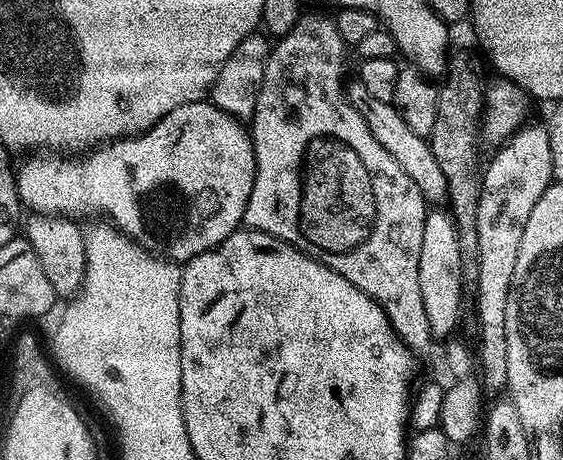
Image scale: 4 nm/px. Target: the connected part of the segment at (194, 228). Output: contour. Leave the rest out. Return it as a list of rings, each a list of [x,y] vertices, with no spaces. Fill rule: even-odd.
[[[209,100],[190,101],[186,105],[176,107],[168,115],[161,117],[151,129],[136,133],[132,137],[120,137],[107,140],[81,155],[59,155],[54,151],[42,151],[39,157],[30,157],[22,166],[17,166],[16,180],[18,183],[18,200],[38,215],[51,217],[67,217],[69,219],[83,219],[93,213],[107,213],[109,220],[126,236],[131,237],[135,243],[149,253],[153,253],[167,261],[185,263],[192,260],[209,249],[215,249],[221,241],[228,239],[243,224],[242,215],[246,210],[248,195],[252,193],[254,182],[254,144],[250,142],[250,134],[247,126],[237,117],[230,117],[224,111],[220,111]]]

